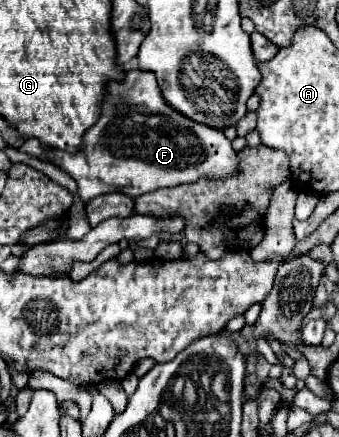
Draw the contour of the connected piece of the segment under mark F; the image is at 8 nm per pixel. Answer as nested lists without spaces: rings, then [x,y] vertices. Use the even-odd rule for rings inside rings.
[[[128,70],[122,74],[120,80],[106,82],[104,100],[100,104],[100,118],[82,136],[82,148],[78,148],[74,154],[58,148],[44,148],[44,154],[54,166],[58,166],[62,172],[70,174],[76,180],[78,194],[84,204],[100,194],[108,194],[116,190],[132,198],[138,198],[140,194],[158,188],[178,186],[182,182],[196,182],[202,176],[226,178],[238,168],[236,150],[232,148],[224,132],[210,128],[206,124],[198,124],[188,116],[180,114],[178,110],[174,110],[164,100],[154,72],[146,72],[146,70]]]

